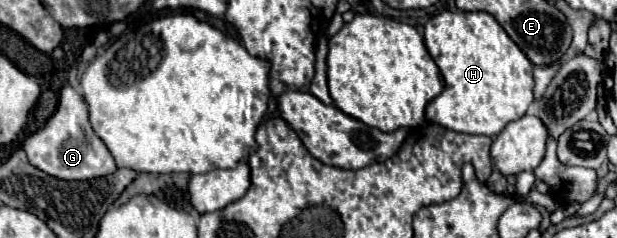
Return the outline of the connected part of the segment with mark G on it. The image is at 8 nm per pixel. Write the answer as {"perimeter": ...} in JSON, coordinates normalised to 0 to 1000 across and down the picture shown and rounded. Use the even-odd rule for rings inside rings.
{"perimeter":[[[112,357],[99,374],[96,450],[89,483],[76,508],[70,542],[53,559],[41,601],[37,626],[44,643],[44,668],[53,702],[66,710],[70,727],[102,752],[102,761],[147,761],[157,744],[183,735],[190,718],[190,693],[173,634],[170,601],[151,559],[141,492],[141,441],[135,408]]]}

